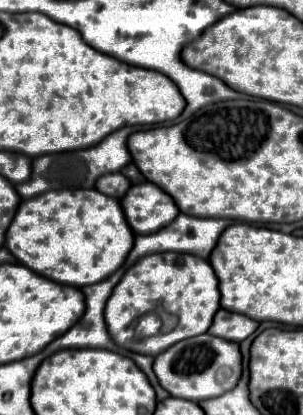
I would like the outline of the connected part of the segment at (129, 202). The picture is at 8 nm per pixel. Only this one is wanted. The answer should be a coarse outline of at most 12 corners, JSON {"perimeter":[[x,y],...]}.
{"perimeter":[[149,181],[131,185],[121,207],[135,235],[159,231],[179,215]]}

